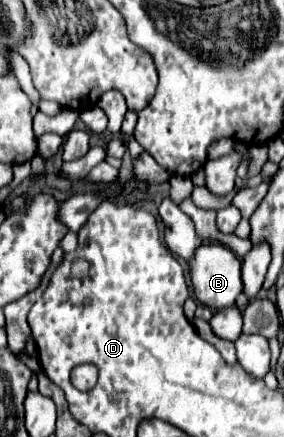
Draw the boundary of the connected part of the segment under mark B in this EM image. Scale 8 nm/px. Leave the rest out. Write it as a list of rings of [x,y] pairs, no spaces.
[[[204,244],[198,248],[194,260],[190,262],[192,266],[192,286],[196,298],[210,306],[210,308],[228,308],[236,302],[236,298],[242,294],[242,276],[240,276],[240,258],[232,252],[226,250],[224,244]]]

